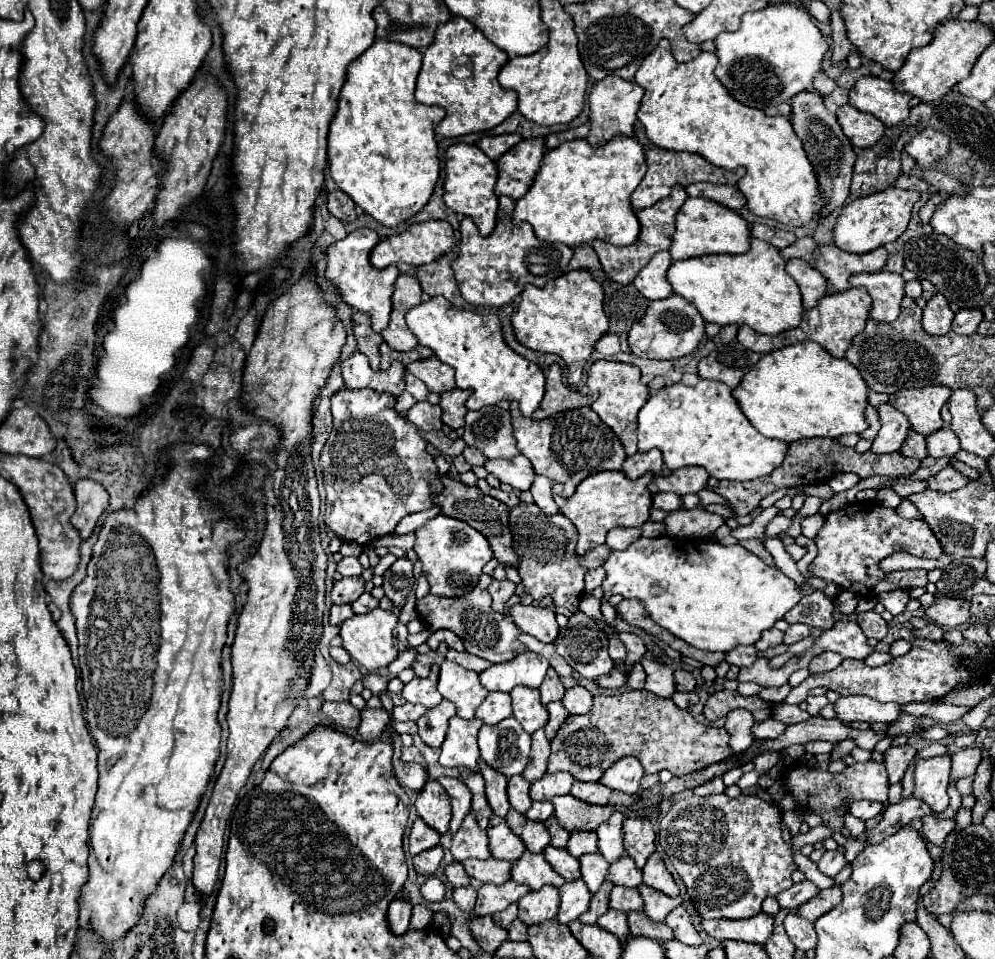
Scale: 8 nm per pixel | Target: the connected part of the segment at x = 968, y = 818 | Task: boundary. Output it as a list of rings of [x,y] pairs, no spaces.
[[[961,806],[957,811],[955,819],[956,827],[953,831],[960,831],[965,826],[968,826],[972,823],[972,810],[968,810],[964,806]]]

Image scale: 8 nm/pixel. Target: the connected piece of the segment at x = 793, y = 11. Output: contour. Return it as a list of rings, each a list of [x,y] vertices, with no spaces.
[[[776,3],[760,11],[746,13],[734,33],[720,33],[714,39],[718,65],[714,75],[728,93],[754,109],[780,105],[796,93],[812,87],[814,73],[820,71],[828,43],[804,7],[796,3]]]

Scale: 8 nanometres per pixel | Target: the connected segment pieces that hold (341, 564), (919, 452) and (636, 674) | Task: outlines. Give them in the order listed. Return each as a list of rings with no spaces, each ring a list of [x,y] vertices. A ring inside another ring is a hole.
[[[342,557],[342,561],[338,561],[336,571],[340,575],[362,575],[364,569],[356,557]]]
[[[910,431],[908,439],[904,441],[904,445],[900,447],[900,453],[904,457],[916,457],[916,459],[924,459],[926,457],[926,443],[924,443],[924,435]]]
[[[636,663],[636,665],[630,669],[630,683],[628,683],[628,687],[630,687],[630,689],[644,689],[644,683],[646,683],[646,673],[644,673],[644,669],[640,667],[640,663]]]

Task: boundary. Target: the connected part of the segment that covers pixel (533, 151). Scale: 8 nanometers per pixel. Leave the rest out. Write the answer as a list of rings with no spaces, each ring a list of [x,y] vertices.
[[[522,139],[512,151],[506,151],[498,161],[498,183],[494,187],[496,195],[506,195],[510,199],[520,199],[534,181],[540,161],[544,157],[544,139]]]

